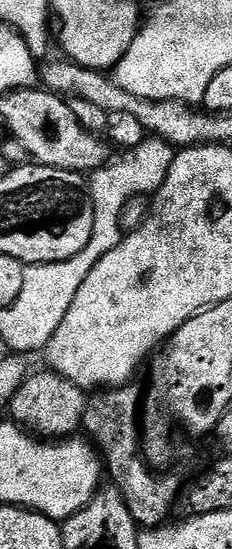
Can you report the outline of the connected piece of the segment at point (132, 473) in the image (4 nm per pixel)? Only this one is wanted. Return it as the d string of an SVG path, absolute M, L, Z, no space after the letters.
M127 382L117 388L95 391L86 401L82 428L100 453L109 479L111 476L113 485L121 490L135 524L146 530L158 530L165 525L162 523L174 508L178 480L174 476L162 476L166 474L159 474L146 463L144 445L140 439L140 409L144 404L144 392L136 385Z

